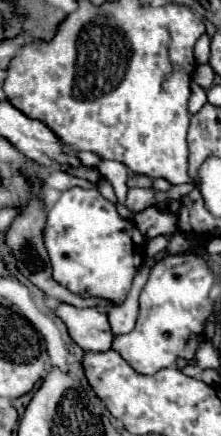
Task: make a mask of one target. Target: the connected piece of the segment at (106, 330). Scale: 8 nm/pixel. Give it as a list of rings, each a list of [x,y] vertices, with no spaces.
[[[61,303],[55,313],[65,321],[71,339],[85,351],[105,353],[111,349],[115,339],[107,313],[97,309],[77,309],[73,305]]]

